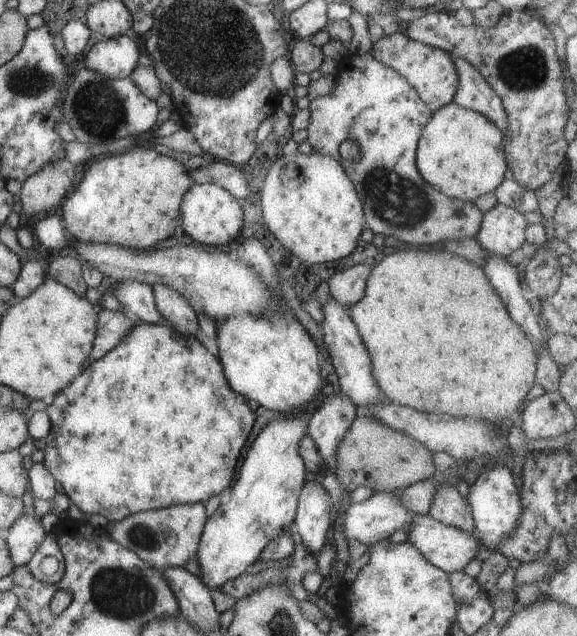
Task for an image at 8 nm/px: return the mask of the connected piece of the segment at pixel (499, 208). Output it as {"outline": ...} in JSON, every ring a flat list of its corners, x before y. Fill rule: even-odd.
{"outline":[[497,203,483,214,474,237,488,253,508,257,527,242,525,230,528,224,523,213]]}

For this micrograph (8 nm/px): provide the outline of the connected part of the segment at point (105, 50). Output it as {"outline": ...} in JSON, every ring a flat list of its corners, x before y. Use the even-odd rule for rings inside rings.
{"outline":[[131,33,109,38,92,45,86,54,85,66,102,76,124,79,138,66,138,57,143,50]]}

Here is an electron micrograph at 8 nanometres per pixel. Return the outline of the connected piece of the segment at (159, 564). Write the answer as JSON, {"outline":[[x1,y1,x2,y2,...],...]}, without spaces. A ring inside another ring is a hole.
{"outline":[[195,502,140,511,118,522,108,522,105,529,109,537,119,542,120,546,131,550,150,566,162,570,166,567,184,567,197,554,206,519,205,504]]}

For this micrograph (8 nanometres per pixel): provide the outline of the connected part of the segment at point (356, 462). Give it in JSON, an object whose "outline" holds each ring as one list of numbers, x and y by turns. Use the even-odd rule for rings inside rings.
{"outline":[[364,407,357,409,354,422,335,450,333,473,348,494,359,486,368,486,374,493,377,490,402,492,411,484,430,478,435,472,432,453,426,446,365,413]]}

